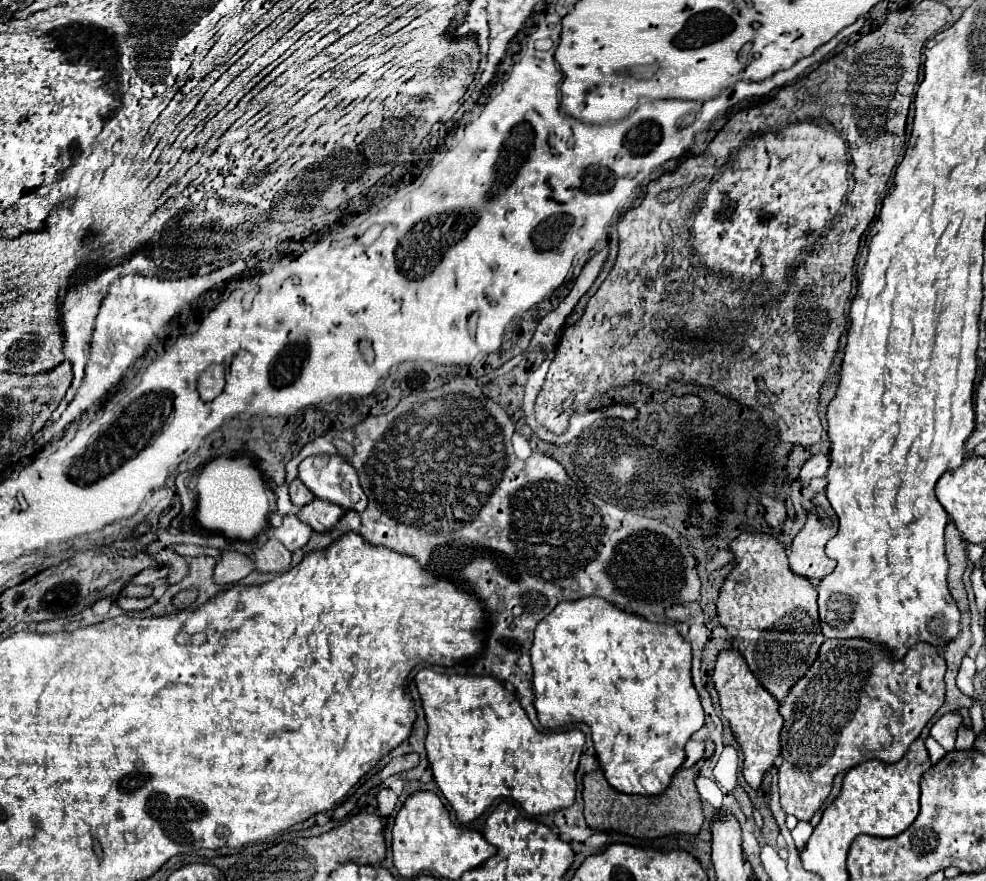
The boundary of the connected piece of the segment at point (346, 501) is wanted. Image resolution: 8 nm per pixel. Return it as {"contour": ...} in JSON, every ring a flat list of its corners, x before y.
{"contour":[[330,456,328,466,316,470,312,466,314,458,306,458,298,466,298,478,304,486,320,500,338,504,342,510,364,512,368,498,358,482,356,470,340,456]]}

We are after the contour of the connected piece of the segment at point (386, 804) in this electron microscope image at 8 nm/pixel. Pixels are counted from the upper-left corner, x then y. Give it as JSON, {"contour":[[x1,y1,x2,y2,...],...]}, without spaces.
{"contour":[[392,788,380,790,380,794,378,794,378,810,380,810,382,816,390,816,392,810,396,808,396,802,398,802,398,794]]}

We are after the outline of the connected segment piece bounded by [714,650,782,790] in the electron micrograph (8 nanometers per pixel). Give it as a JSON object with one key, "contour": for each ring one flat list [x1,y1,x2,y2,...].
{"contour":[[724,650,718,654,714,668,714,686,720,694,722,714,730,722,732,732,736,734,744,754,742,774,746,782,754,790,758,790,764,772,772,768,776,756,780,754,782,716,778,712,778,700,756,680,756,676,750,672,748,664,736,650]]}

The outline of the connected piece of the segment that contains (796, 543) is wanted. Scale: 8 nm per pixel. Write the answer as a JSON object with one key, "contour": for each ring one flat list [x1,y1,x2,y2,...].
{"contour":[[824,490,816,492,816,496,812,498,812,510,808,512,808,518,806,518,806,524,804,528,796,534,796,538,792,540,790,544,790,552,788,552,788,558,790,558,790,570,800,574,800,576,806,576,806,578,816,578,816,580,822,580,824,576,828,576,836,562,830,560,826,554,824,554,824,546,826,542,836,534,838,530,838,516,834,512,834,508,830,506]]}

